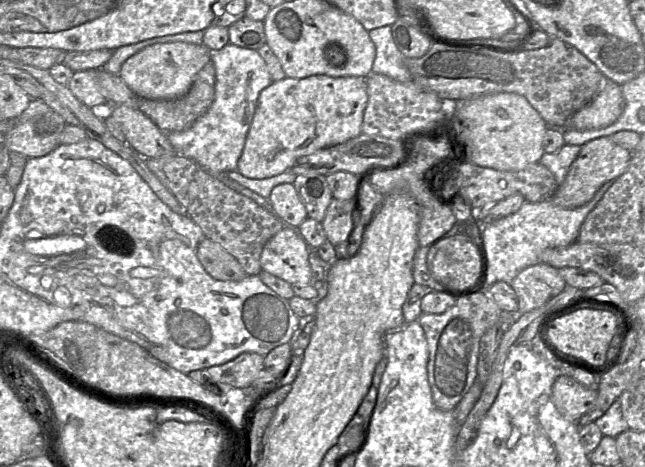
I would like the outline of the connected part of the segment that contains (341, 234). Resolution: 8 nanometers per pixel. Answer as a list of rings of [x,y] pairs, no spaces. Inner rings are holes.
[[[333,198],[322,221],[327,240],[334,246],[347,240],[353,229],[353,212],[356,200],[338,200]]]

